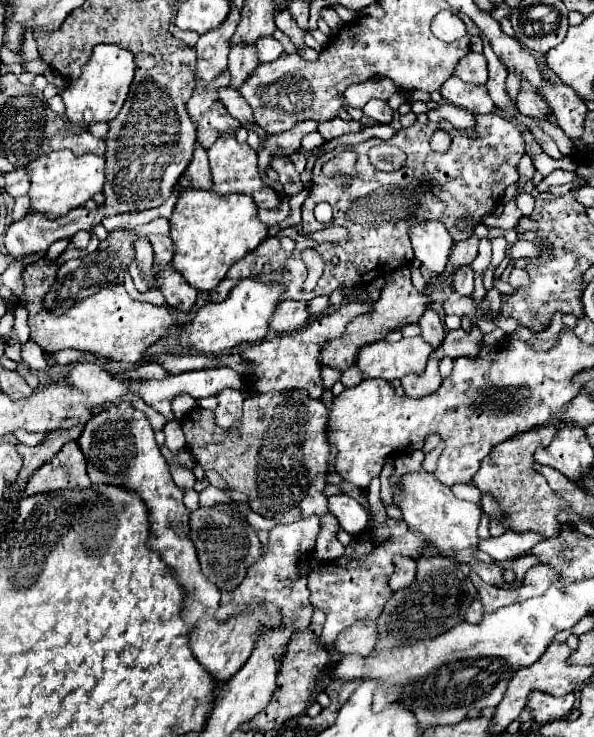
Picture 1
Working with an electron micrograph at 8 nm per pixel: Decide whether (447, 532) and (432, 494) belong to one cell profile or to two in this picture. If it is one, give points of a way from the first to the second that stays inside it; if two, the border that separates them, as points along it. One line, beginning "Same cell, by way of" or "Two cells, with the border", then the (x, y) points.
Same cell, by way of (433, 514)

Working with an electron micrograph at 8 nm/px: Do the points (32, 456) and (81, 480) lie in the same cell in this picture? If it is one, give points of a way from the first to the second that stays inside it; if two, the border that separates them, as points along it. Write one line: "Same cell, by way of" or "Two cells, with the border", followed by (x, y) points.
Two cells, with the border (32, 476), (38, 468), (41, 468), (49, 459), (57, 455), (67, 443), (71, 443), (71, 441), (77, 442)

